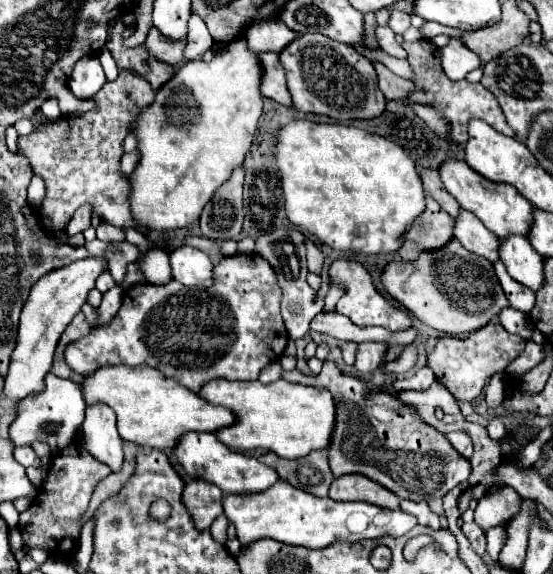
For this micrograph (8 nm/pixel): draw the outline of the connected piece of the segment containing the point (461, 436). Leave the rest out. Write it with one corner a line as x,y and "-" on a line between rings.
452,431
452,433
448,433
446,437
448,437
448,441
452,443
452,447
454,447
460,455
464,455
466,459
472,457
472,441
470,441
468,433
464,433
464,431

